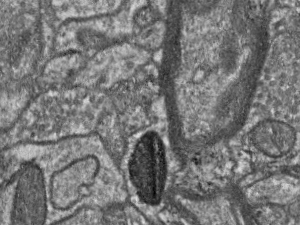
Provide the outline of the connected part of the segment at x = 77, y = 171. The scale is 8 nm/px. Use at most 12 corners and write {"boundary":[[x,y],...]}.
{"boundary":[[89,156],[55,173],[54,206],[67,209],[90,186],[97,159]]}

